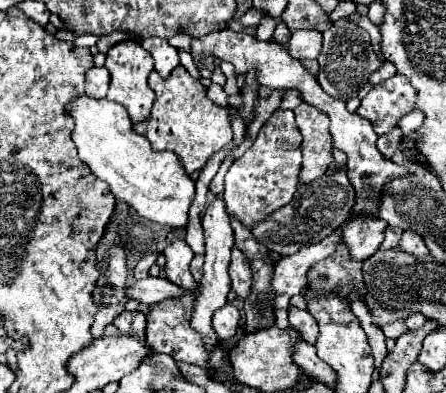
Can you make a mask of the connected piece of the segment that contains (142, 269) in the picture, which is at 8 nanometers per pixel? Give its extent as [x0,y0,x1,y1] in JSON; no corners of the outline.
[133,253,159,279]

